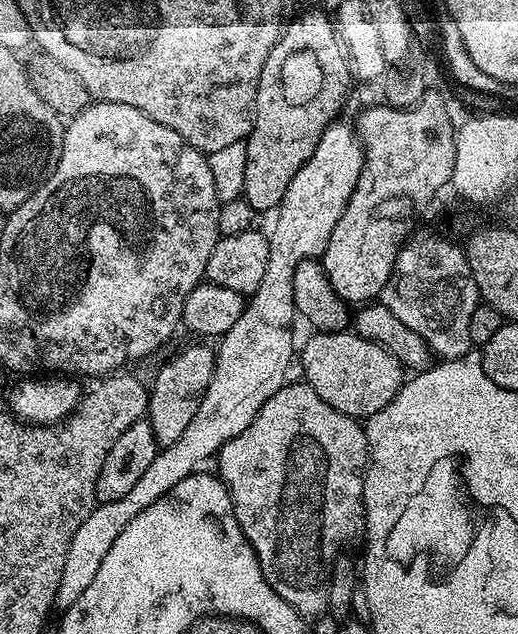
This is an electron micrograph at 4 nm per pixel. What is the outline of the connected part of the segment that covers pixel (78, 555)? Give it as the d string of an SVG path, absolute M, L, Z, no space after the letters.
M343 121L331 123L322 133L310 161L306 161L302 165L302 169L298 169L298 173L294 173L294 181L290 181L290 185L282 197L278 208L280 216L277 217L276 224L273 225L272 231L270 230L268 235L270 257L266 261L266 274L262 277L262 285L245 302L242 317L238 317L238 321L234 321L234 325L230 325L230 329L225 335L219 336L220 347L215 348L214 377L202 397L194 421L190 421L190 425L186 425L186 433L182 433L182 437L178 437L178 441L174 441L174 445L157 450L154 461L150 461L146 473L142 473L141 479L134 485L134 489L130 489L130 493L126 493L126 497L122 497L118 501L99 504L90 513L90 517L86 517L86 521L82 521L82 525L78 525L78 533L74 533L74 541L70 541L70 549L66 553L66 565L62 569L62 581L58 581L58 593L55 602L57 608L63 609L74 605L74 601L78 601L78 597L82 597L82 593L86 593L90 581L94 581L94 576L98 574L98 568L101 567L102 560L106 558L106 553L110 553L110 545L114 545L114 541L118 541L118 535L122 533L122 529L126 529L126 525L130 525L130 521L134 521L134 517L138 517L138 513L142 513L142 509L154 505L154 501L158 501L163 495L170 493L170 489L174 489L174 485L178 485L178 481L182 481L197 469L203 468L200 466L211 455L213 458L219 453L231 439L238 437L238 433L242 433L242 429L246 429L246 425L250 425L250 421L254 421L258 409L262 409L262 405L266 405L266 401L270 401L270 397L274 397L274 393L278 393L278 389L285 386L286 380L289 378L289 376L287 377L288 366L291 363L293 366L294 363L292 317L294 318L297 314L295 303L292 300L294 269L297 268L300 261L319 260L323 256L326 245L330 241L330 233L334 233L334 225L338 221L338 217L342 217L342 213L358 185L358 177L363 168L364 146L360 143L359 135L349 124L347 127Z

